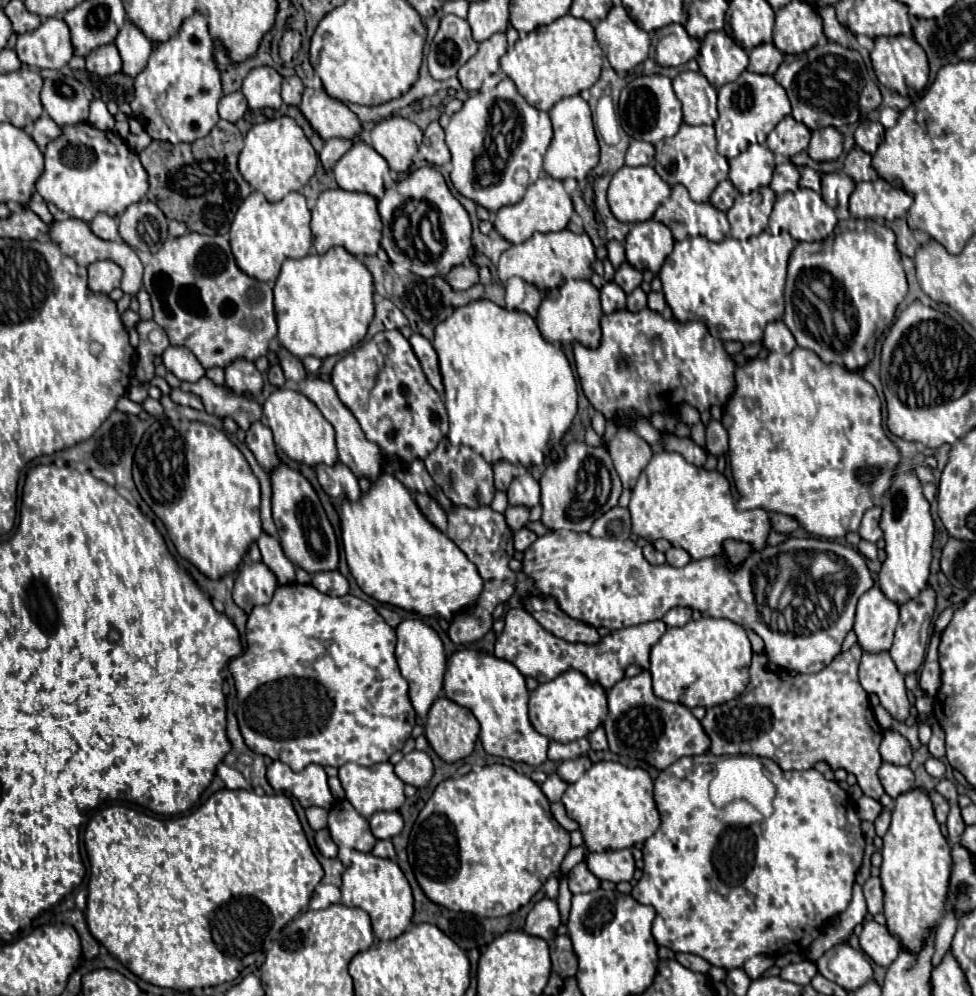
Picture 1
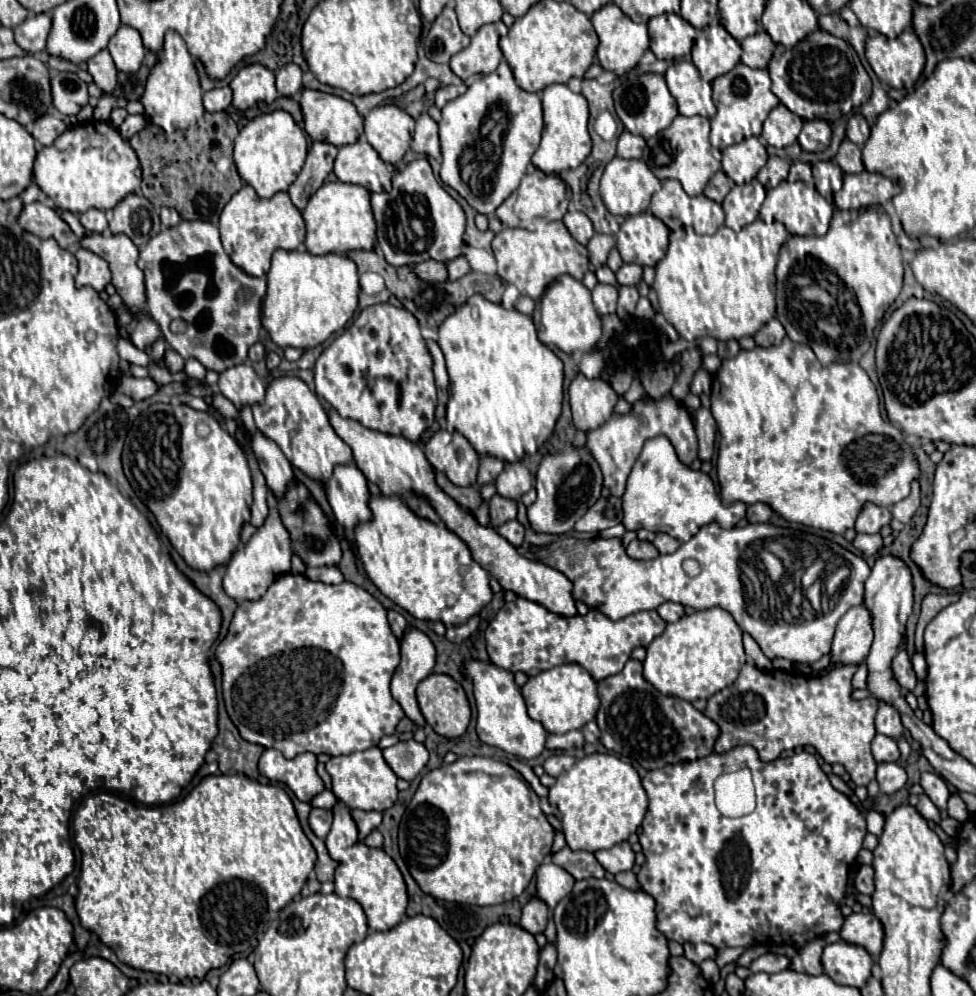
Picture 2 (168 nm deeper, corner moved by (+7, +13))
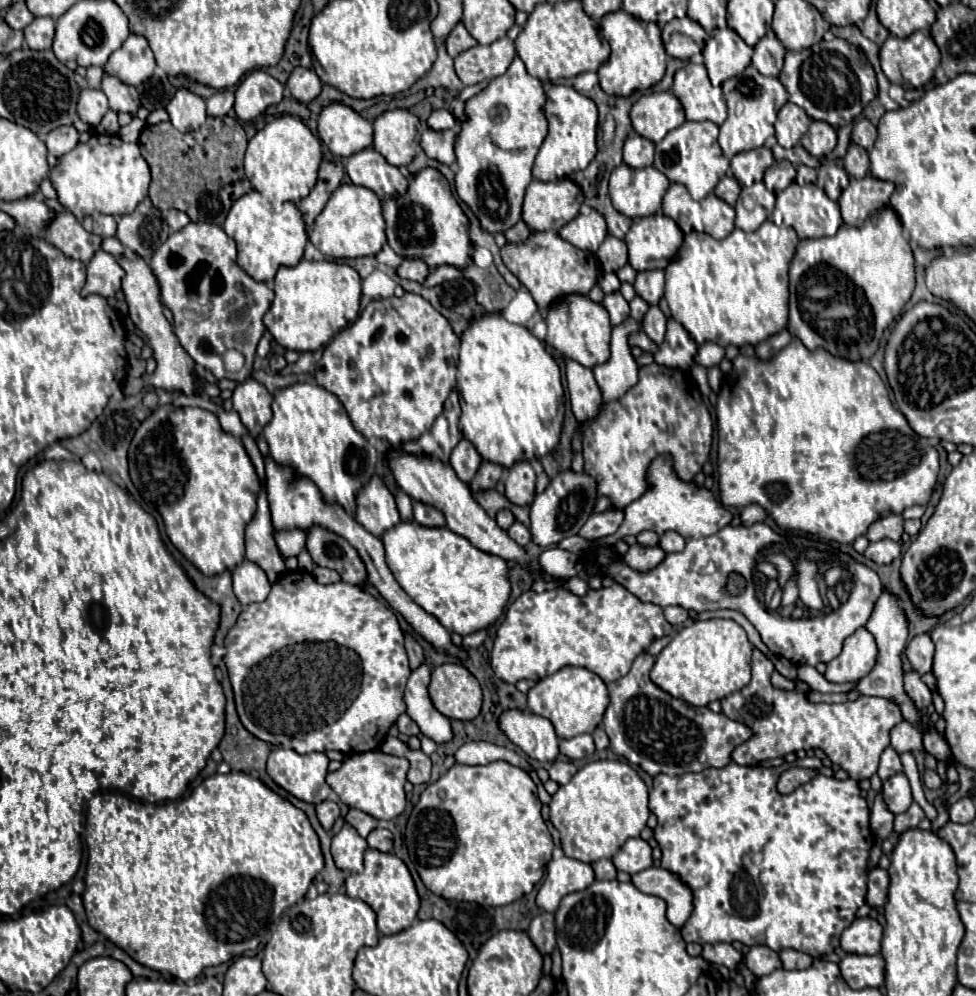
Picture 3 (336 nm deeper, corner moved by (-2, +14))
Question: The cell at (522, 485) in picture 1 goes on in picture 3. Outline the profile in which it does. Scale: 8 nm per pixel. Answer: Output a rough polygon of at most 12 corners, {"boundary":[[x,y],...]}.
{"boundary":[[527,460],[509,468],[505,496],[517,506],[535,496],[535,470]]}

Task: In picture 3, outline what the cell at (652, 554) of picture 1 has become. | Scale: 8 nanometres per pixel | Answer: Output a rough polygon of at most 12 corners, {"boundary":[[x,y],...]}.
{"boundary":[[635,544],[623,556],[633,570],[653,570],[665,552]]}

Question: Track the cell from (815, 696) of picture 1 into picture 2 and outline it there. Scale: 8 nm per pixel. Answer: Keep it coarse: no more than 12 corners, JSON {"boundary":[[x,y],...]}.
{"boundary":[[752,661],[704,713],[714,751],[762,761],[812,745],[856,785],[876,777],[878,701],[856,665],[804,677]]}

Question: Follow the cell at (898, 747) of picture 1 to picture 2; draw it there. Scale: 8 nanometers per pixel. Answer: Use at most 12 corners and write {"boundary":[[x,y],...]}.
{"boundary":[[876,735],[872,755],[876,763],[898,761],[900,749],[896,739]]}

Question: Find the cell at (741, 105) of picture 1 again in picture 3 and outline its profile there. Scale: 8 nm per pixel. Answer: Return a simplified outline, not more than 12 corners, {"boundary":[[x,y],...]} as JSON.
{"boundary":[[753,66],[723,84],[727,158],[764,146],[789,100]]}

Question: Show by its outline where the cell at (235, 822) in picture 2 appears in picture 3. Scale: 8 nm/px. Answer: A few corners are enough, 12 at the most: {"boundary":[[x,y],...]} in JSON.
{"boundary":[[245,772],[85,804],[89,926],[179,980],[323,868]]}

